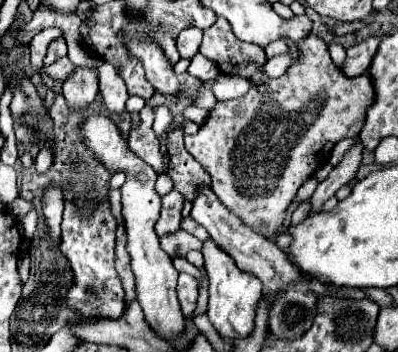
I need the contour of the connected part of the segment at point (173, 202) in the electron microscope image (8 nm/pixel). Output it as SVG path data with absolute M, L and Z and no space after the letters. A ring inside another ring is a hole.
M172 190L162 198L162 210L160 210L160 218L156 222L156 234L164 236L164 234L174 234L176 230L180 230L180 222L182 222L182 206L184 206L184 198L180 192Z

